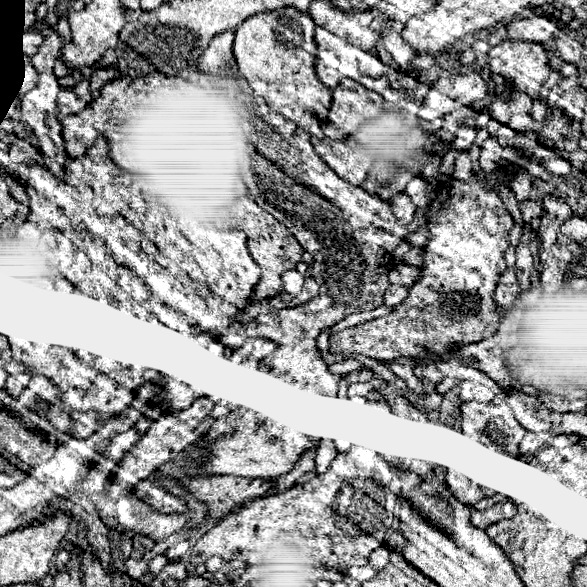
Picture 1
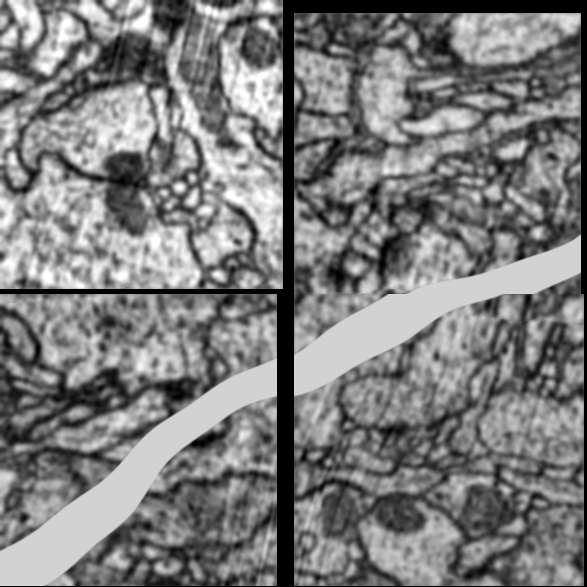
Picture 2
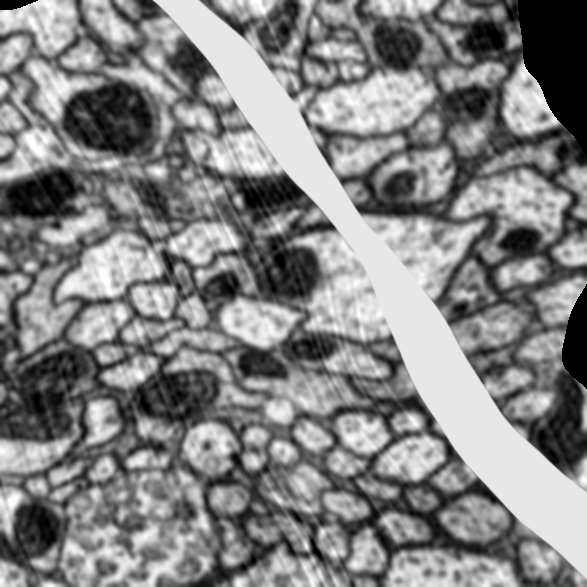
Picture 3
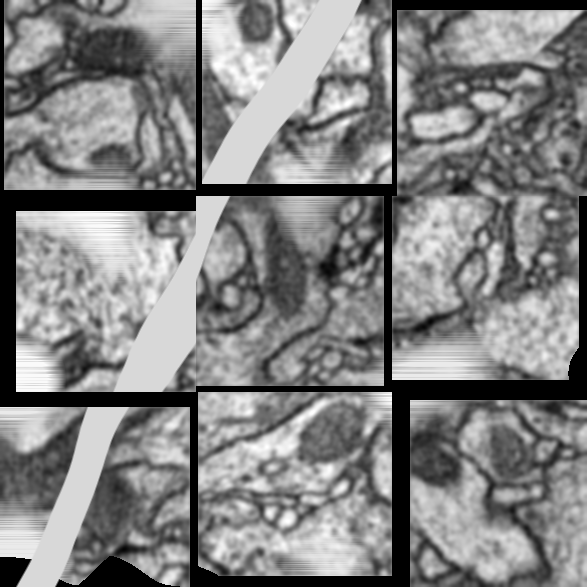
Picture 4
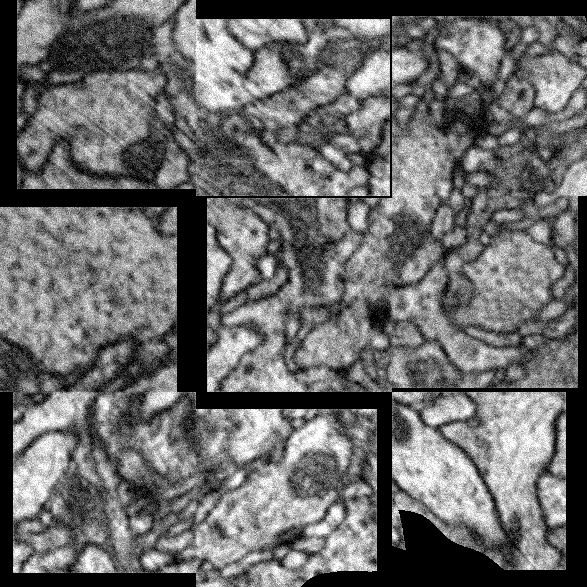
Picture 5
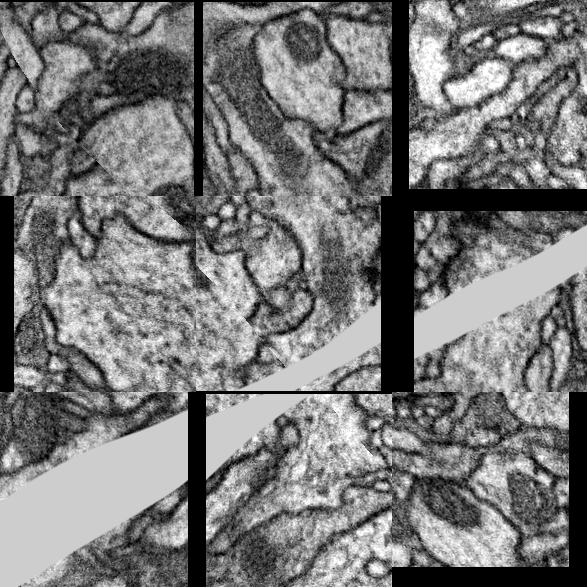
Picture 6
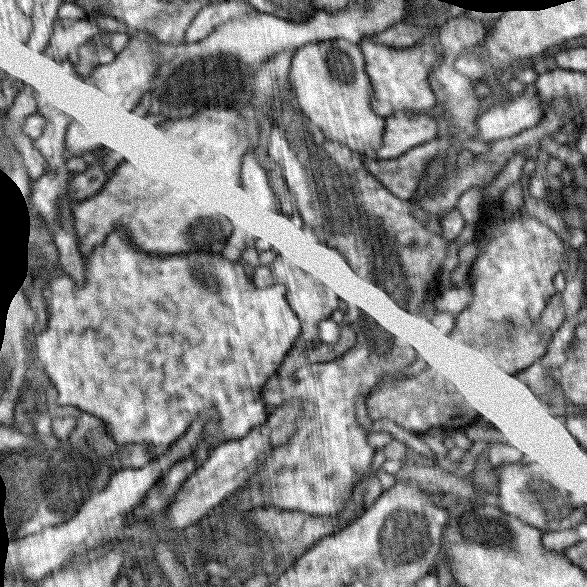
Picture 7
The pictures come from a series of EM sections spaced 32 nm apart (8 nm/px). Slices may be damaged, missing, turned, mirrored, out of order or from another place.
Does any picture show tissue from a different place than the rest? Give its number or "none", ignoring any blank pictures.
3

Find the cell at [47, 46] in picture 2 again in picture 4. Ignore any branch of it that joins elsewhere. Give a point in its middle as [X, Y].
[39, 38]

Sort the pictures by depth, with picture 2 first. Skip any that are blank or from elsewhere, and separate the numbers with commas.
2, 6, 4, 7, 1, 5

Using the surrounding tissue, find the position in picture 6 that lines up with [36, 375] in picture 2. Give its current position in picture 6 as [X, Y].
[81, 395]

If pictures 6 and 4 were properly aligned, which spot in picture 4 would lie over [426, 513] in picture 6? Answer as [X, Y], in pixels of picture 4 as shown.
[387, 448]

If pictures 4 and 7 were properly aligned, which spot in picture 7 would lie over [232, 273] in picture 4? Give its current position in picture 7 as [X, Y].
[325, 311]

